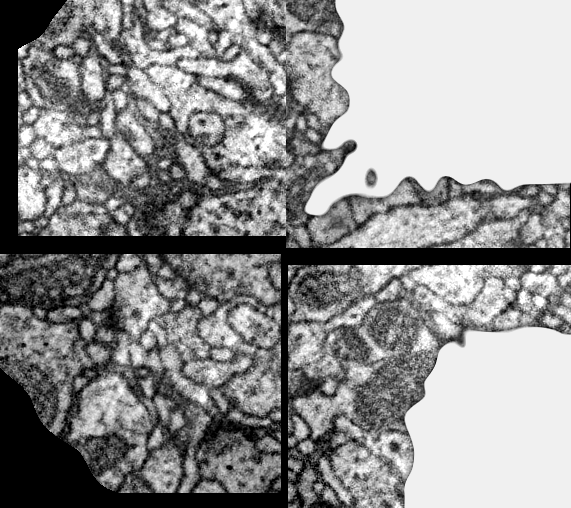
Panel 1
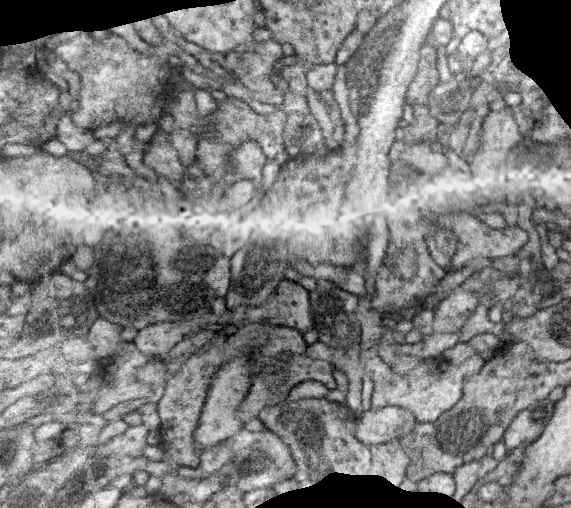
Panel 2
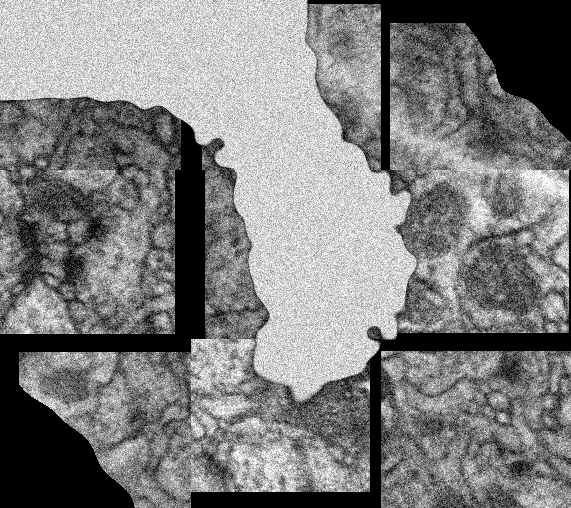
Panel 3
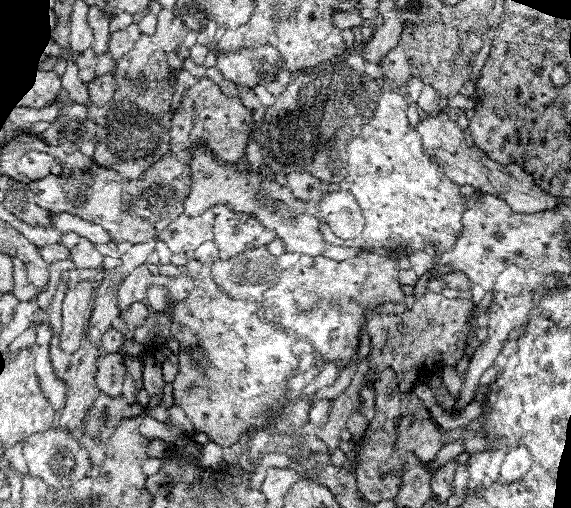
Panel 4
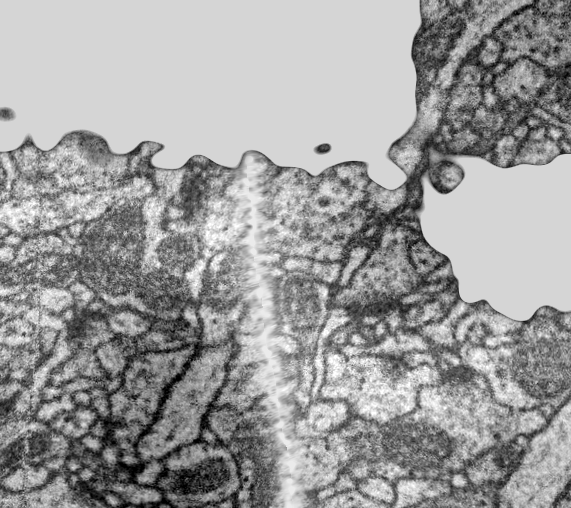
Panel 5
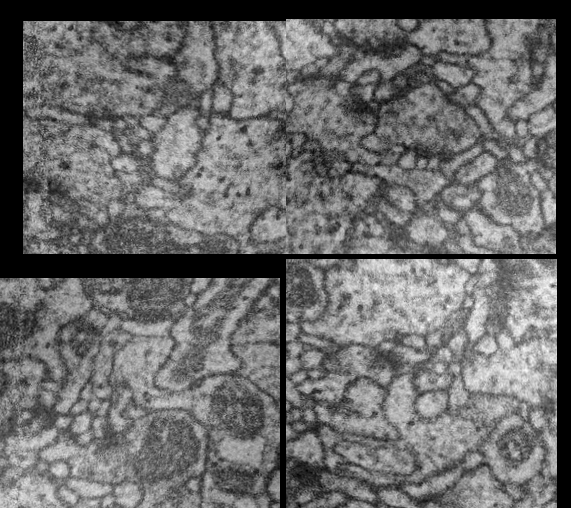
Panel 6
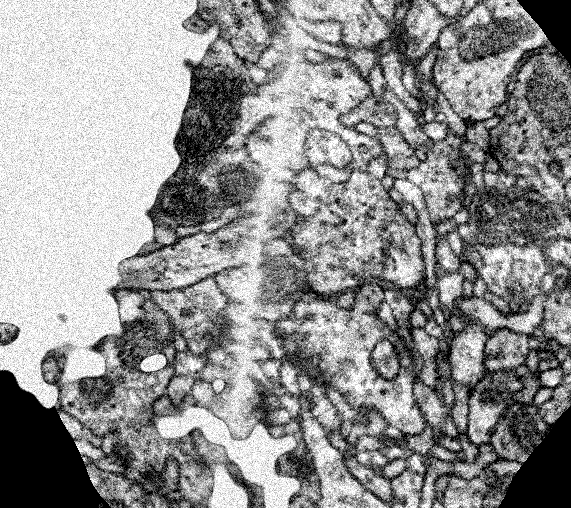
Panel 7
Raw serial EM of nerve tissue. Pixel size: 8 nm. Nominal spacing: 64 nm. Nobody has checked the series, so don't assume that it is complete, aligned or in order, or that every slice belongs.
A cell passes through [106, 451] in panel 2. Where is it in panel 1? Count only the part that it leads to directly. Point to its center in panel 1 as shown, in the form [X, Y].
[546, 283]

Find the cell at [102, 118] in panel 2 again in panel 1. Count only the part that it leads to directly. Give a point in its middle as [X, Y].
[229, 454]

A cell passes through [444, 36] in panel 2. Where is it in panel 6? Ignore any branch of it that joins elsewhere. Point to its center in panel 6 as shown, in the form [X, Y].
[459, 76]

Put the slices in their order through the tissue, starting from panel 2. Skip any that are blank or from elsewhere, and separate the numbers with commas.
2, 5, 1, 7, 3, 6, 4

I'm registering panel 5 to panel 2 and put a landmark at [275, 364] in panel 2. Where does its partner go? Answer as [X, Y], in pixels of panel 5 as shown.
[239, 378]

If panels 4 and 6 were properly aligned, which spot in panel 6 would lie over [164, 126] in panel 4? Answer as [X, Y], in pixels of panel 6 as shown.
[154, 417]

